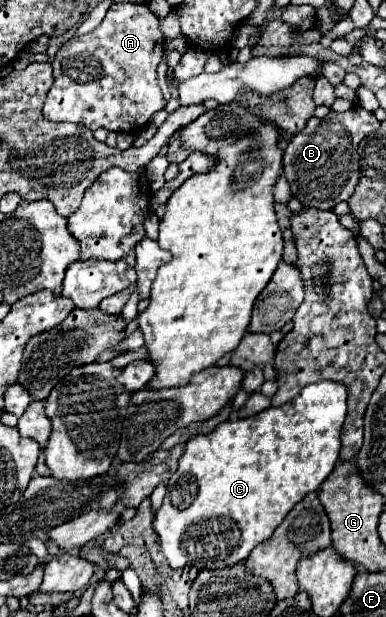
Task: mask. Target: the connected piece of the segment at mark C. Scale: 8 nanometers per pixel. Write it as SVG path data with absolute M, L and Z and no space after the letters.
M321 380L315 384L307 384L293 400L289 400L283 406L271 406L251 418L231 418L221 422L213 432L209 434L197 434L191 436L187 442L187 448L183 452L183 456L179 458L179 466L175 470L175 474L171 476L171 480L167 482L167 494L163 500L163 506L157 510L155 518L153 518L153 528L159 534L159 544L161 544L161 552L165 554L167 562L171 568L183 568L183 566L195 566L197 570L219 570L219 568L229 568L235 564L245 562L245 558L249 556L249 552L263 540L267 540L271 536L271 532L275 530L275 526L281 524L281 520L287 516L287 512L301 502L309 492L319 490L319 486L325 482L325 478L333 472L335 462L339 458L339 436L341 436L341 426L347 414L347 390L343 388L343 384L331 382L331 380Z

